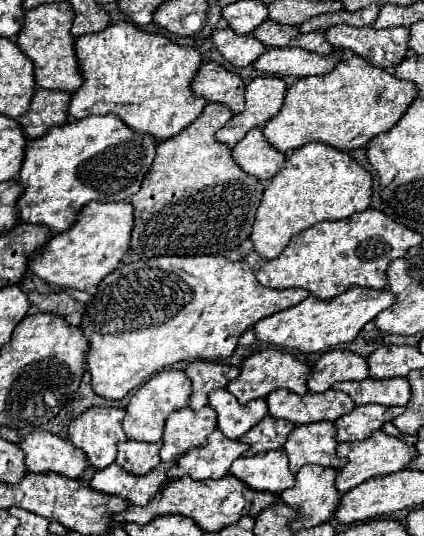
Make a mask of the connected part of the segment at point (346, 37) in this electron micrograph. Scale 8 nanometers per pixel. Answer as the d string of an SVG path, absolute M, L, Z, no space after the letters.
M335 25L325 33L333 49L351 49L361 55L369 65L387 69L399 65L407 55L407 27L375 29L375 27L347 27Z

